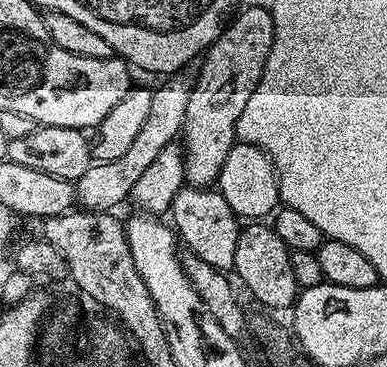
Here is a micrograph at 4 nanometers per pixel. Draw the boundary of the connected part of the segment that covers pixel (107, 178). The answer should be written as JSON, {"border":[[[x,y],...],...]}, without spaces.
{"border":[[[167,80],[164,86],[159,86],[155,90],[155,94],[150,95],[151,103],[148,106],[148,113],[140,121],[137,136],[133,136],[133,144],[129,144],[129,148],[125,148],[125,152],[121,156],[117,156],[111,162],[96,161],[85,172],[85,176],[81,176],[77,183],[78,193],[81,195],[81,202],[88,211],[104,211],[111,212],[119,206],[123,201],[131,198],[131,190],[137,184],[137,180],[145,172],[145,168],[149,168],[149,164],[153,164],[153,160],[157,160],[157,156],[161,156],[161,152],[169,145],[172,145],[180,137],[183,129],[183,121],[187,119],[187,105],[189,104],[189,96],[191,90],[189,86],[183,82],[171,82],[175,80]]]}

